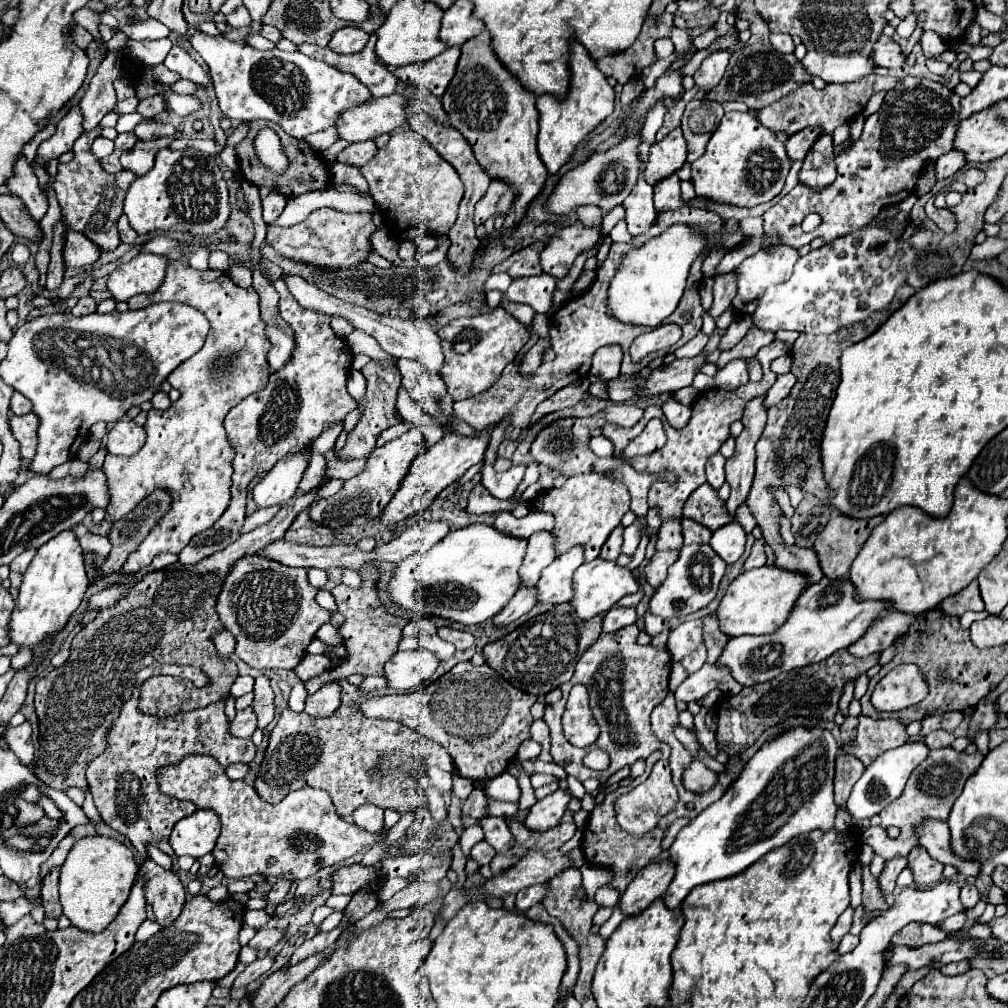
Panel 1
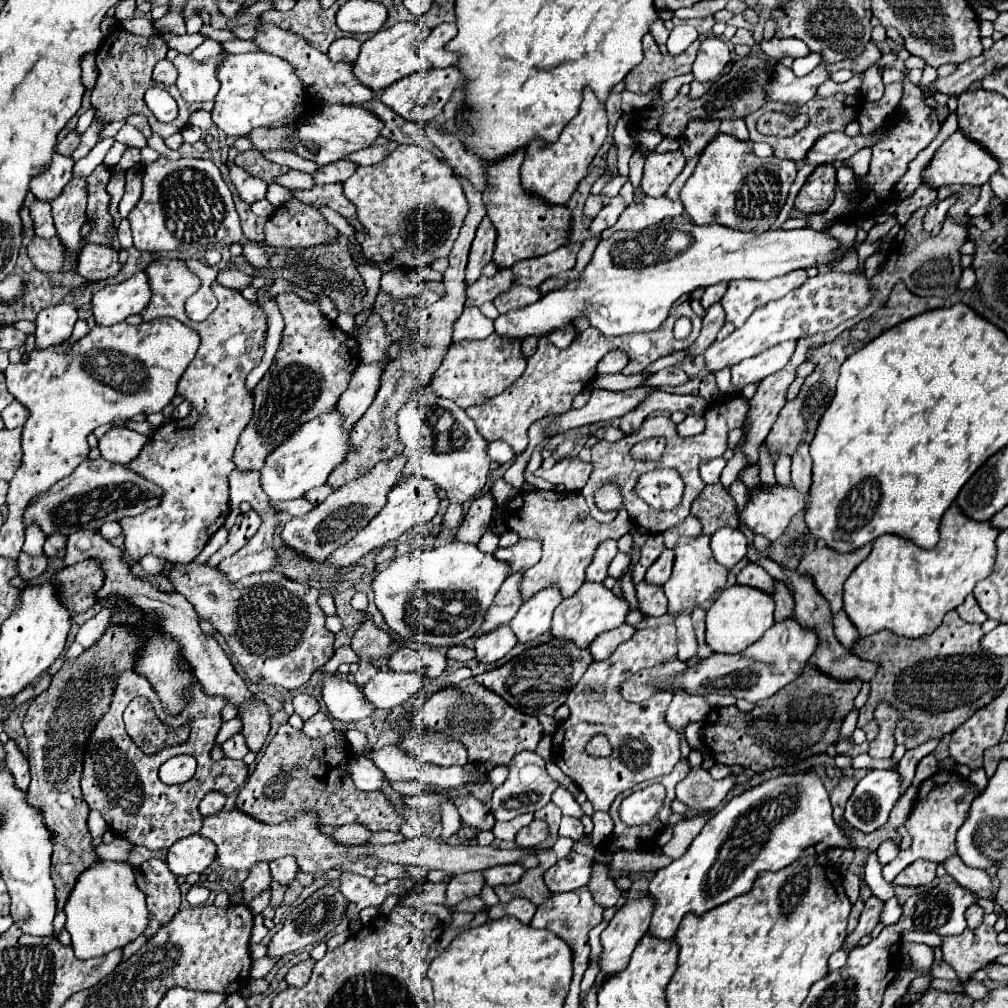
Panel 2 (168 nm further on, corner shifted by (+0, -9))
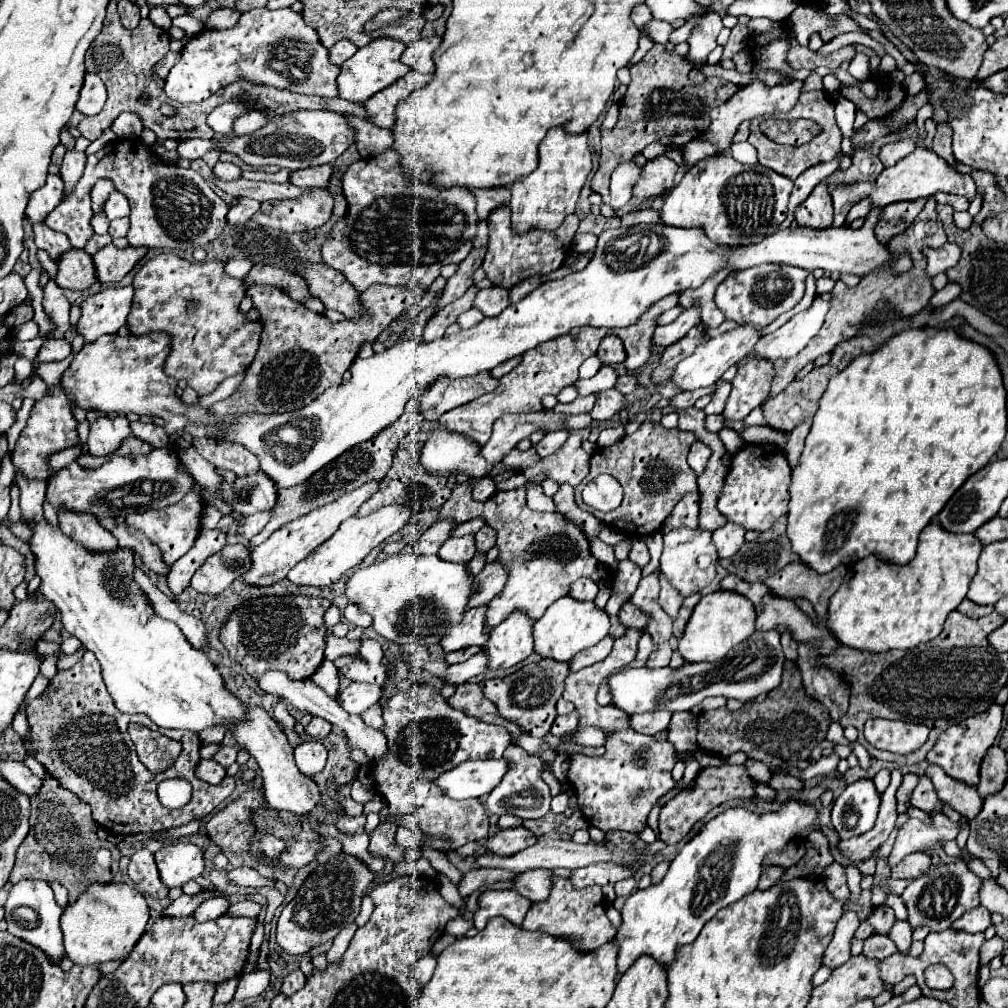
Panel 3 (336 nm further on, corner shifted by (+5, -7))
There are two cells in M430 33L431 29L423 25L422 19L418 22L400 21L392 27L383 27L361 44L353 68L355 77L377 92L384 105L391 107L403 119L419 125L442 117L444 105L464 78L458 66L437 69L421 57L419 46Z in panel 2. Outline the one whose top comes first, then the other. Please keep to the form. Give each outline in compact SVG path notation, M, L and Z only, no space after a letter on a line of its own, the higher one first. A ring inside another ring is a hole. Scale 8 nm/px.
M422 19L418 22L400 21L392 27L383 27L381 31L371 35L365 43L361 44L360 53L353 68L355 77L358 77L363 85L379 93L407 75L433 68L430 61L419 54L419 46L430 33L431 29L423 25Z
M458 66L418 71L385 87L378 93L378 98L384 105L391 107L398 116L423 125L442 117L444 105L451 99L452 92L461 85L463 78L464 74L461 73Z

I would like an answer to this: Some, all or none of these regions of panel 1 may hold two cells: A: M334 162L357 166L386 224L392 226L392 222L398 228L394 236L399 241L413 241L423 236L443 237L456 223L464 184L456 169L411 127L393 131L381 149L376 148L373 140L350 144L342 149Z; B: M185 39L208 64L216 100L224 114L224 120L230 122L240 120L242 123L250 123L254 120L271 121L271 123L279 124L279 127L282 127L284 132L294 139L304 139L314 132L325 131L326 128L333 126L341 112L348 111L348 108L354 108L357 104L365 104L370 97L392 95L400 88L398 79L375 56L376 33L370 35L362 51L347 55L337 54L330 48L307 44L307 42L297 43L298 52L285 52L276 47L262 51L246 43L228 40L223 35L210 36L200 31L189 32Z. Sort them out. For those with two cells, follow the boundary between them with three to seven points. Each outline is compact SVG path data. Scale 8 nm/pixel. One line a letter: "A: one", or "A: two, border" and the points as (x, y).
A: two, border (378, 149), (373, 158), (359, 169)
B: two, border (298, 52), (300, 51), (309, 57), (324, 61), (341, 71), (351, 73), (371, 96)

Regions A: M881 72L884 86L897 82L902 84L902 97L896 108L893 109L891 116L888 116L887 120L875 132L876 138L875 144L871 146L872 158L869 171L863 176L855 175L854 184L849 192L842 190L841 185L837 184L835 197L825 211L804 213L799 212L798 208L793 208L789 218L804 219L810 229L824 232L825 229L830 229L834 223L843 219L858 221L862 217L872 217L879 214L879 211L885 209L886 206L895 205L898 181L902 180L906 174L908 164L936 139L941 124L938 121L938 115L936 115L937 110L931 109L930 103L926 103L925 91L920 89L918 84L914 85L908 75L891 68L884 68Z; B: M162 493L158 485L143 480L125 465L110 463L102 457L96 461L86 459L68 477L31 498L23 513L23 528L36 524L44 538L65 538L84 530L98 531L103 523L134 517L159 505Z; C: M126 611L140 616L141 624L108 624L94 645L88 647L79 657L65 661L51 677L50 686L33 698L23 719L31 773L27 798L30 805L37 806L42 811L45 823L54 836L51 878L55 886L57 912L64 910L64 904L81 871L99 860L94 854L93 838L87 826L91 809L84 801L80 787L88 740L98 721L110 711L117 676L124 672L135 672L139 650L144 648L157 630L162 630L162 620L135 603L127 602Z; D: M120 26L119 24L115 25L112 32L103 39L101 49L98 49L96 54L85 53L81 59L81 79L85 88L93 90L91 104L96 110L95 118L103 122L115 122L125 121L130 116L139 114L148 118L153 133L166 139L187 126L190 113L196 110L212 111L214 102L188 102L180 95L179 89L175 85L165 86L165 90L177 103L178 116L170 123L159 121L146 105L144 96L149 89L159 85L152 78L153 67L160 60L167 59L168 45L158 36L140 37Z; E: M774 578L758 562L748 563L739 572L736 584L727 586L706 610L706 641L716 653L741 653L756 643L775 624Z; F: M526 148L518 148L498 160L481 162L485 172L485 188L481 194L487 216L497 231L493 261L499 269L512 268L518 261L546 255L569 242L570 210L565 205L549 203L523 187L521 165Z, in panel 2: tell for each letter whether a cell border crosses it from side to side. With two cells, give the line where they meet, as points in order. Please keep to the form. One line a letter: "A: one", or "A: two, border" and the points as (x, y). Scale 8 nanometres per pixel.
A: one
B: one
C: one
D: two, border (95, 54), (94, 59), (98, 73), (92, 87), (93, 89)
E: two, border (736, 583), (754, 586), (772, 594)
F: one

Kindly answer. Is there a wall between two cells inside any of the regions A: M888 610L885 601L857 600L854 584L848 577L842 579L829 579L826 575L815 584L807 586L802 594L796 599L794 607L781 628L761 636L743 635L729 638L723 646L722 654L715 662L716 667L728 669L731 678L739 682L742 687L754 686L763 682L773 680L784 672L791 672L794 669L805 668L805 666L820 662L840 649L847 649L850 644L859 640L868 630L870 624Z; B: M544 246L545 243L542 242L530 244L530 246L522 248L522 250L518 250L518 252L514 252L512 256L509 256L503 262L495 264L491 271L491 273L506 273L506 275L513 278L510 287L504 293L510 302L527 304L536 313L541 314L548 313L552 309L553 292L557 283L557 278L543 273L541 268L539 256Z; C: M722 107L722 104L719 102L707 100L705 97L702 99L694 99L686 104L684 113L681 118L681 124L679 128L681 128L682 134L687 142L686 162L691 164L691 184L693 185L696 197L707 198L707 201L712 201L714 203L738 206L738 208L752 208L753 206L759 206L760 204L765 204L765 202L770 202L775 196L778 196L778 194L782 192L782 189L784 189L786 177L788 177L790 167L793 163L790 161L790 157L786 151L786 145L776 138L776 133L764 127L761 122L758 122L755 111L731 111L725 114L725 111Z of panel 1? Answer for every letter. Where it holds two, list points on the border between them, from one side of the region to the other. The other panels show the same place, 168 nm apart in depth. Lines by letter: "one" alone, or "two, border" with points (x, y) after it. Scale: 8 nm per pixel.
A: one
B: two, border (542, 273), (519, 276), (513, 279)
C: two, border (725, 114), (711, 133), (703, 154), (691, 164)

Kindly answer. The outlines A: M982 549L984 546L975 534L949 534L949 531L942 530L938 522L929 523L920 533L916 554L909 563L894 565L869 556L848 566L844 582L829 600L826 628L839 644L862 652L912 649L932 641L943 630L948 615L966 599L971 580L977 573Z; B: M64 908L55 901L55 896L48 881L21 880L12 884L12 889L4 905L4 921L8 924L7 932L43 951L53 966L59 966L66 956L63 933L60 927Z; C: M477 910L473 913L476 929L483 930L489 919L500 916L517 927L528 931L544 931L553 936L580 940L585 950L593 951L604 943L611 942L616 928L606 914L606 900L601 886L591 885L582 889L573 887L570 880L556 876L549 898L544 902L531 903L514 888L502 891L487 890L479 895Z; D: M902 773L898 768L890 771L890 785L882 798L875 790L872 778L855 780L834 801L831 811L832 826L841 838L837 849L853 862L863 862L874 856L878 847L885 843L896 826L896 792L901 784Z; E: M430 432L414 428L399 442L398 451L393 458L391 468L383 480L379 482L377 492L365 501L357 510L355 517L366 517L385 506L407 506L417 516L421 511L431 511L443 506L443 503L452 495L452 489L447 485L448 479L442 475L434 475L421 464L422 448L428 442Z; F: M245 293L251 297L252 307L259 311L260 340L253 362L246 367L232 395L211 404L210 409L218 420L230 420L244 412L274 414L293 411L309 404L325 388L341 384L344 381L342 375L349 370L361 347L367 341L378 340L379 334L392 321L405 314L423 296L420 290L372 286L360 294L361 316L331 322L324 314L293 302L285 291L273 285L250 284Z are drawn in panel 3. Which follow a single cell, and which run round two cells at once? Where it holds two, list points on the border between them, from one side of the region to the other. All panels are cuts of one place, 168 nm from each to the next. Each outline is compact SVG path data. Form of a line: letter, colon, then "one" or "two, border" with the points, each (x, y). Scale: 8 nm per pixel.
A: one
B: one
C: two, border (531, 903), (526, 914), (521, 925)
D: two, border (881, 798), (873, 825), (862, 834), (840, 840)
E: one
F: one

